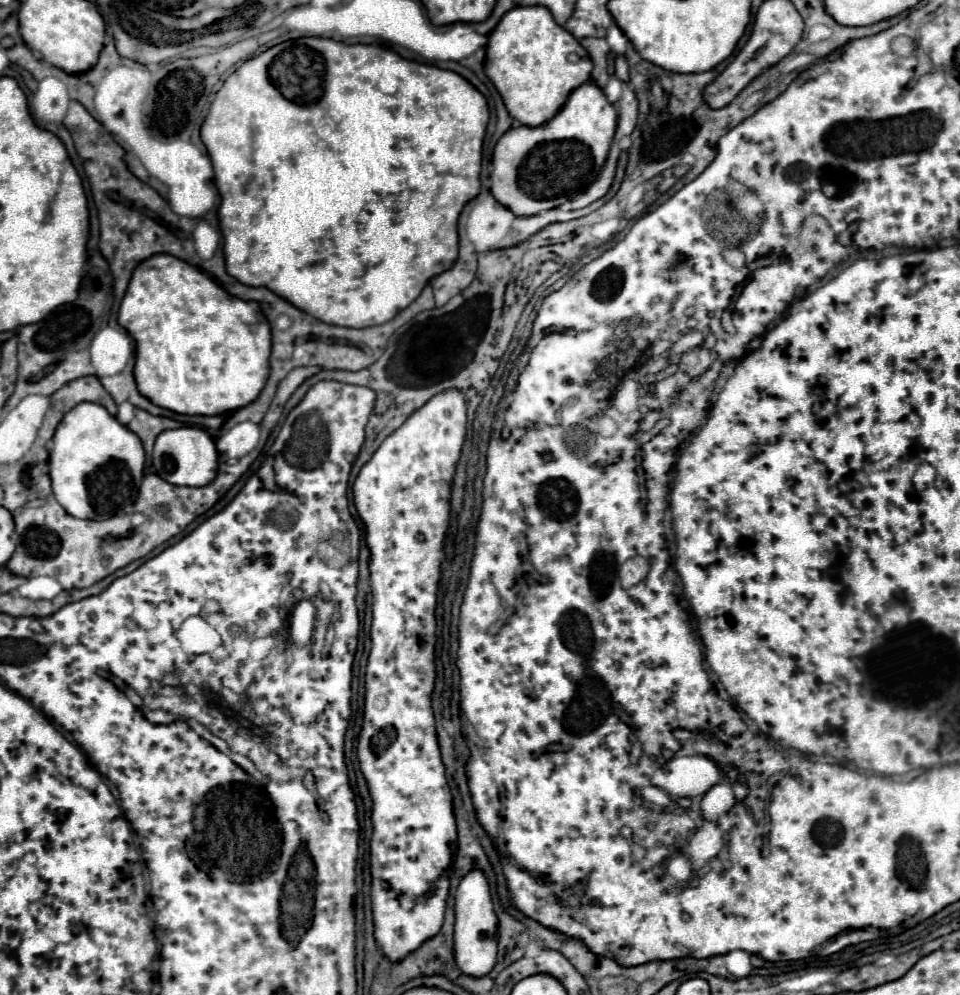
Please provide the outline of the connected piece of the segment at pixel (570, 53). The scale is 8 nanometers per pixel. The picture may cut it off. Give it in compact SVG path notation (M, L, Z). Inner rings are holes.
M515 7L489 33L485 73L501 93L513 119L527 127L551 121L567 97L589 81L593 63L579 41L555 23L545 7Z

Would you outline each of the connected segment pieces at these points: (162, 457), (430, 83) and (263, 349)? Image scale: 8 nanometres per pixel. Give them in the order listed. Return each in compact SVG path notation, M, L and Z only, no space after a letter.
M199 427L167 429L163 431L163 435L159 435L153 449L153 467L157 475L173 485L185 485L185 487L201 487L207 485L211 479L215 479L217 459L219 453L215 449L215 441L207 431Z
M301 37L279 43L245 61L217 91L201 125L201 141L209 151L215 169L215 185L221 195L219 227L223 233L227 273L243 285L267 287L323 323L373 327L393 319L419 297L431 277L451 269L457 259L457 219L463 205L479 193L481 147L487 121L489 107L485 97L459 73L407 61L401 55L375 45L345 45L325 37Z
M153 255L151 259L145 259L143 263L139 263L139 267L133 271L133 277L131 277L129 287L125 291L125 297L121 301L117 321L135 339L135 369L133 369L133 375L135 375L135 383L139 387L139 393L159 407L165 407L169 411L183 413L183 415L223 415L223 413L241 409L241 407L249 405L251 401L255 401L259 391L263 389L263 385L267 381L269 353L271 353L271 329L269 329L269 323L267 323L265 315L259 311L259 305L255 301L241 301L241 299L229 295L211 277L207 277L197 267L193 267L185 261L175 259L173 255Z

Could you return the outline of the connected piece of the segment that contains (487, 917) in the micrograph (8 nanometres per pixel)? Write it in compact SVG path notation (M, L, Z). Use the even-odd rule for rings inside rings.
M481 869L469 871L455 893L455 959L467 975L487 975L497 959L497 915L489 891L489 881Z

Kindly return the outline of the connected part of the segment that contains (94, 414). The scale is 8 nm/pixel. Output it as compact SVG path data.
M79 403L73 407L59 423L53 435L53 449L49 451L49 477L53 495L59 505L77 519L111 519L119 513L125 513L137 499L141 481L143 481L145 453L139 437L121 425L113 415L107 413L103 405L97 403Z

